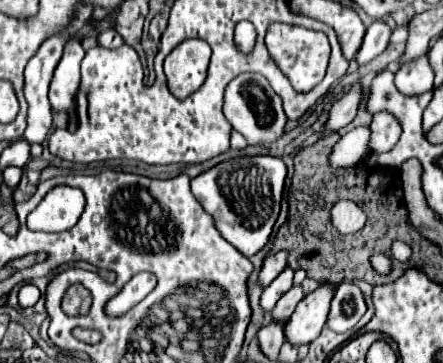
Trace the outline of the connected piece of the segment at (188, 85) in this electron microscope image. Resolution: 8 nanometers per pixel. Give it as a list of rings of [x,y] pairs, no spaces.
[[[187,39],[165,59],[164,73],[168,88],[178,99],[186,99],[206,81],[210,45],[202,39]]]

